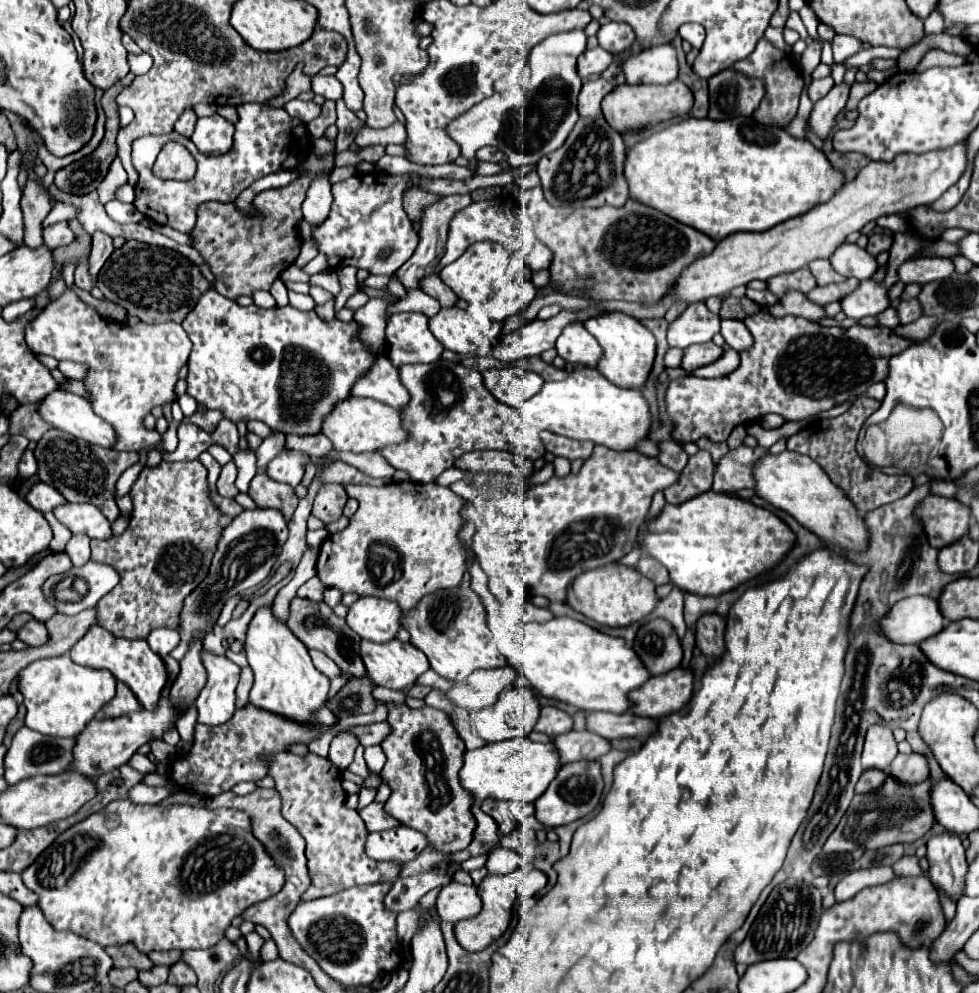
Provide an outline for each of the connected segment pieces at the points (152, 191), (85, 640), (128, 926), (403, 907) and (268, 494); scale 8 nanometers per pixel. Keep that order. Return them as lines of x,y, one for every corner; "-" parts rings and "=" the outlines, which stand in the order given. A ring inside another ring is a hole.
244,103
236,107
238,121
236,121
236,133
234,133
234,145
228,153
218,157
206,157
202,155
196,145
188,139
172,131
170,135
146,135
132,143
132,165
140,173
138,185
136,185
136,209
142,211
150,221
158,225
170,225
176,231
190,233
196,223
196,207
200,201
234,201
240,191
250,187
254,179
260,179
262,175
270,175
274,171
292,171
298,169
306,157
312,151
310,135
306,131
306,125
300,119
294,119
286,115
282,107
272,107
268,103
-
166,141
178,141
182,143
196,159
198,171
188,181
164,181
152,175
152,163
158,155
158,149
=
100,625
90,627
90,631
70,649
70,657
72,657
72,661
76,661
78,665
84,665
84,667
108,669
118,681
126,683
132,689
132,693
138,697
140,705
148,711
154,711
154,707
158,705
160,691
168,679
162,657
156,655
144,639
118,639
=
122,799
122,801
108,803
102,811
86,817
84,821
60,833
58,839
46,851
42,851
42,855
38,855
38,859
26,871
22,871
22,881
28,889
32,889
38,895
38,907
42,909
46,919
50,919
54,929
74,931
76,935
90,937
90,941
102,947
134,943
142,953
150,953
150,951
168,951
168,949
180,949
180,951
208,949
216,945
224,937
224,931
234,917
238,917
252,903
268,899
270,895
274,895
274,891
278,891
284,885
284,871
276,867
276,863
268,857
262,843
252,835
250,821
244,811
238,809
210,811
206,807
192,807
192,805
170,805
170,807
134,805
128,799
=
452,863
450,865
452,871
448,877
444,875
438,875
434,871
426,871
426,873
420,873
420,875
414,875
414,877
398,877
392,885
392,889
388,891
384,903
388,907
388,911
394,911
394,913
402,913
402,911
408,911
408,909
416,909
418,901
434,887
440,887
440,885
448,885
452,881
452,875
460,869
458,863
=
256,475
250,483
248,495
254,499
258,507
272,507
280,509
286,519
292,517
296,505
298,505
298,495
296,491
286,485
270,479
268,475

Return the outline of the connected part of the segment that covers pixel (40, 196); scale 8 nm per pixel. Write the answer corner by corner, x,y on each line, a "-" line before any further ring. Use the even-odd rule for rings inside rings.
32,181
26,183
24,195
22,195
22,213
24,213
24,243
28,247
40,247
42,245
42,221
52,209
50,197

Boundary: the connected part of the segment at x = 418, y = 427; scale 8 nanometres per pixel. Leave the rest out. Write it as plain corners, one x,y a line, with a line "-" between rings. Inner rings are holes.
440,359
436,363
402,365
398,373
402,385
410,391
410,407
402,407
400,411
402,427
420,435
422,483
434,481
438,473
452,467
454,461
468,451
502,449
530,461
544,455
546,449
542,447
538,429
524,425
512,407
498,403
490,391
486,391
482,375
476,369

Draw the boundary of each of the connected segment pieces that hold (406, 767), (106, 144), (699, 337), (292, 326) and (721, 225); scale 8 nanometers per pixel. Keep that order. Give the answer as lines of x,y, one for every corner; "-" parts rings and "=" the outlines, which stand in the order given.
386,703
390,723
390,735
382,741
386,753
386,765
382,777
390,783
392,795
386,801
386,811
402,825
412,827
426,835
428,847
440,855
454,855
468,847
476,819
470,813
472,797
460,787
458,771
462,767
462,755
466,751
464,741
448,717
432,707
412,709
406,703
=
128,73
124,79
120,79
116,85
112,85
100,99
100,105
106,113
106,133
104,133
104,139
100,141
100,145
92,151
92,155
76,161
76,163
70,163
68,167
62,167
60,171
56,171
56,185
64,191
70,191
70,193
88,193
88,191
94,191
98,187
98,183
106,177
108,173
108,167
112,163
112,159
116,157
116,133
118,133
118,105
116,105
116,97
118,93
128,87
128,83
132,83
134,79
134,73
=
692,303
668,329
670,347
688,347
694,343
708,343
720,331
720,317
710,313
704,303
=
214,289
202,295
194,311
190,311
190,315
182,321
182,327
192,341
186,393
208,395
208,401
216,401
216,409
220,409
224,417
232,419
234,423
238,419
258,419
270,429
278,429
282,433
320,433
322,417
334,403
350,395
354,381
364,375
374,361
374,355
362,347
362,343
358,343
358,323
354,321
322,321
316,311
300,311
292,305
272,309
260,309
256,305
240,307
236,301
226,299
=
690,117
670,123
628,149
624,175
630,199
640,199
646,207
654,207
716,241
738,231
768,231
770,227
828,201
844,183
826,155
808,139
796,139
784,129
758,123
752,117
734,117
726,121

